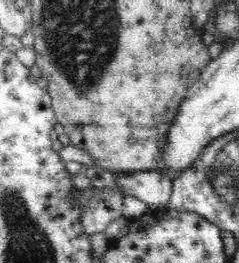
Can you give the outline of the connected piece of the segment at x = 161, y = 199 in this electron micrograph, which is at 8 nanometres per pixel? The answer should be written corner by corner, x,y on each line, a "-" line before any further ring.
158,170
116,173
114,175
124,194
142,198
152,211
166,209
171,196
172,179

